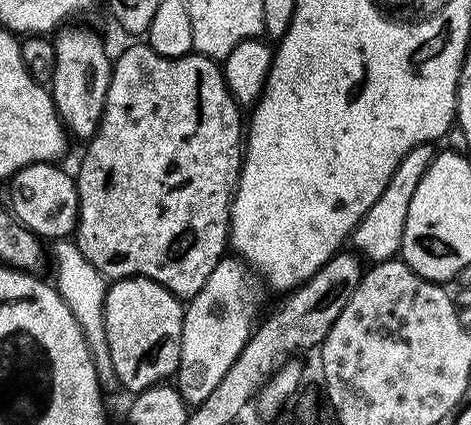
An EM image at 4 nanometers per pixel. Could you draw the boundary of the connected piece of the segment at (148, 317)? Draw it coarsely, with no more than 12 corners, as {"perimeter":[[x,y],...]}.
{"perimeter":[[153,279],[104,298],[116,381],[148,391],[180,366],[185,304]]}

